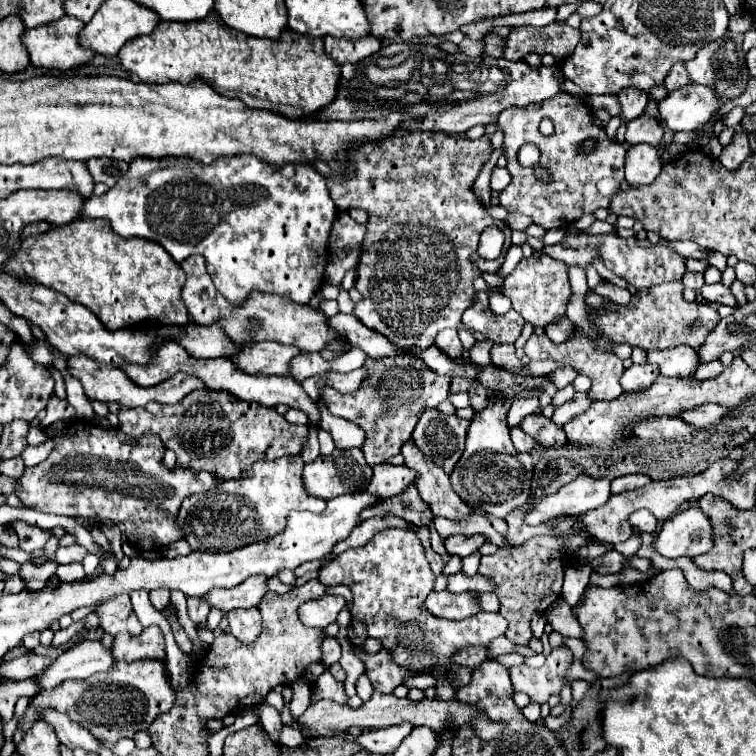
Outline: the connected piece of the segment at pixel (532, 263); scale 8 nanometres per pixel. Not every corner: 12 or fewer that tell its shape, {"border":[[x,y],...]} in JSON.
{"border":[[522,259],[502,295],[526,323],[566,315],[568,265]]}

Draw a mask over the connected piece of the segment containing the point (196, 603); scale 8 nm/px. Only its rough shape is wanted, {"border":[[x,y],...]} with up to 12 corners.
{"border":[[188,597],[188,615],[194,623],[206,623],[210,603]]}

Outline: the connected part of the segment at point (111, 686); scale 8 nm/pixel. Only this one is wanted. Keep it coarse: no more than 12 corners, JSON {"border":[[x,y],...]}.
{"border":[[162,661],[34,695],[12,741],[44,711],[66,713],[114,749],[172,707]]}

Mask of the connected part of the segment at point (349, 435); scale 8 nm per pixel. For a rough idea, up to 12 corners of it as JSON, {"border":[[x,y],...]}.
{"border":[[322,399],[320,429],[336,447],[360,447],[366,435],[360,427],[332,415]]}

